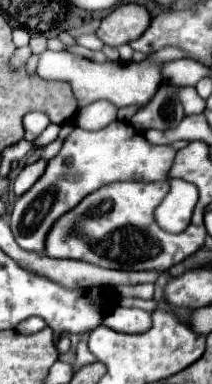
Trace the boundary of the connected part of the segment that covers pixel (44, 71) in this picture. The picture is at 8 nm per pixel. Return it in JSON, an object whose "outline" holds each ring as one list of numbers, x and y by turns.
{"outline":[[164,47,162,51,152,53,150,57,146,57,142,63,130,63,130,65,118,65,118,63,94,63,88,61,86,57,74,55,70,51,44,51,40,55,40,63,38,63,38,75,42,79,54,79,54,81,68,81,72,87,72,93,78,101,78,109,98,101,98,99,108,99,110,103,114,103,116,107,126,107,126,105,142,105,148,103,156,89,162,83,162,75,160,75,160,63,162,61,172,61,172,59,182,59,186,57,180,49,176,47]]}

